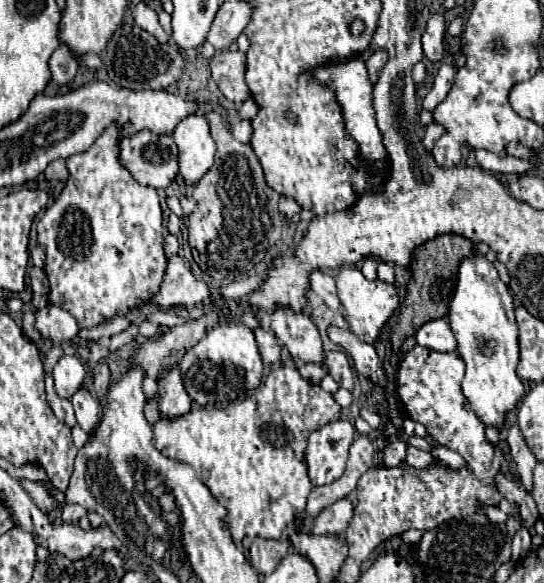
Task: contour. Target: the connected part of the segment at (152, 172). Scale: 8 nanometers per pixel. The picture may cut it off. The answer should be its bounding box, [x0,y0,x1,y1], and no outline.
[120,130,178,188]

